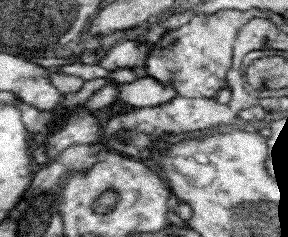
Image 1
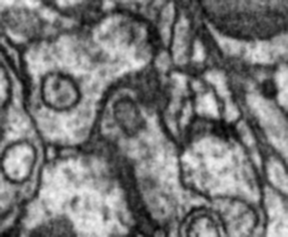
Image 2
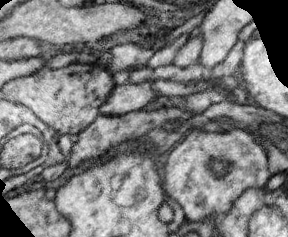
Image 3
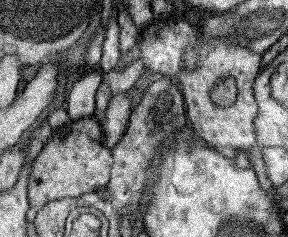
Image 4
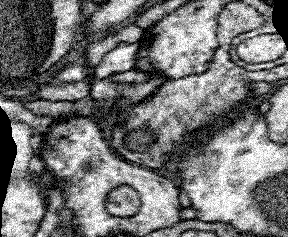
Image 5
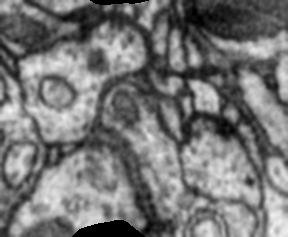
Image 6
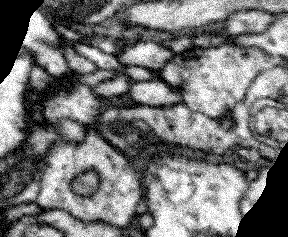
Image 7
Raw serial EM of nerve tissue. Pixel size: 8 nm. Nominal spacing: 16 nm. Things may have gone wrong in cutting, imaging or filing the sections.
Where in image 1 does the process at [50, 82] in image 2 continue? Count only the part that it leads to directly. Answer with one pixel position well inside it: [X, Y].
[109, 200]

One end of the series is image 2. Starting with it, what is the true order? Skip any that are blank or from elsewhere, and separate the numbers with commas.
2, 5, 6, 4, 7, 1, 3

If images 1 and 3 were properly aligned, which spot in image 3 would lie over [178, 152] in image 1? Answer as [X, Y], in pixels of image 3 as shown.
[130, 165]

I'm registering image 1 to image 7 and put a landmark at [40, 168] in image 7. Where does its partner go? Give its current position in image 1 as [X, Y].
[53, 202]

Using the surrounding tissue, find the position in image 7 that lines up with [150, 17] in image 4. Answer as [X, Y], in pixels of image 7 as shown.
[53, 73]

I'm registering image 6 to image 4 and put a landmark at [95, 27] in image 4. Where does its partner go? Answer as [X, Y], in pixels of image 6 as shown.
[193, 35]

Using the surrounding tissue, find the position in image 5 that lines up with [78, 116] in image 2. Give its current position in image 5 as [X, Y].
[146, 186]

